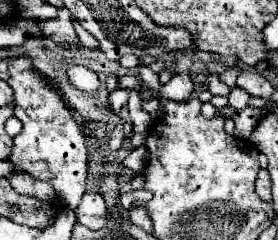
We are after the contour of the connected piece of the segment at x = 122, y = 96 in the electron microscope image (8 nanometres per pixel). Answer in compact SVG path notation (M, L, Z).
M117 89L108 95L108 102L114 113L119 116L122 107L128 102L129 94L125 89Z

